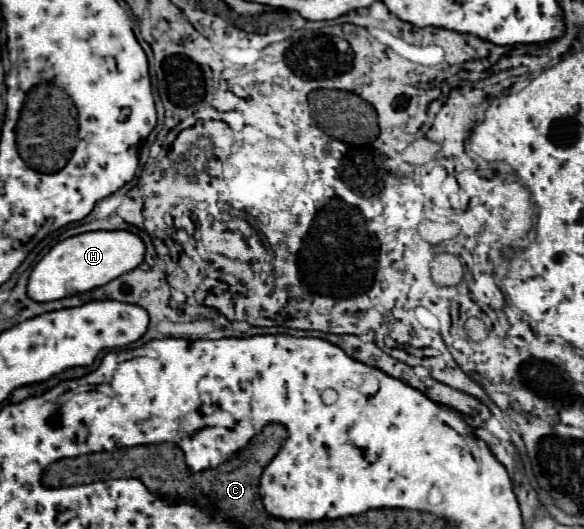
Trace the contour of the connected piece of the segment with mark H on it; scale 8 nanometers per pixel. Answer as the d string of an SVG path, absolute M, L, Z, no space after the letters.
M93 231L69 237L57 243L31 271L27 295L33 301L55 301L63 297L71 297L83 291L91 291L101 287L115 277L135 269L143 261L145 245L143 241L131 231Z

